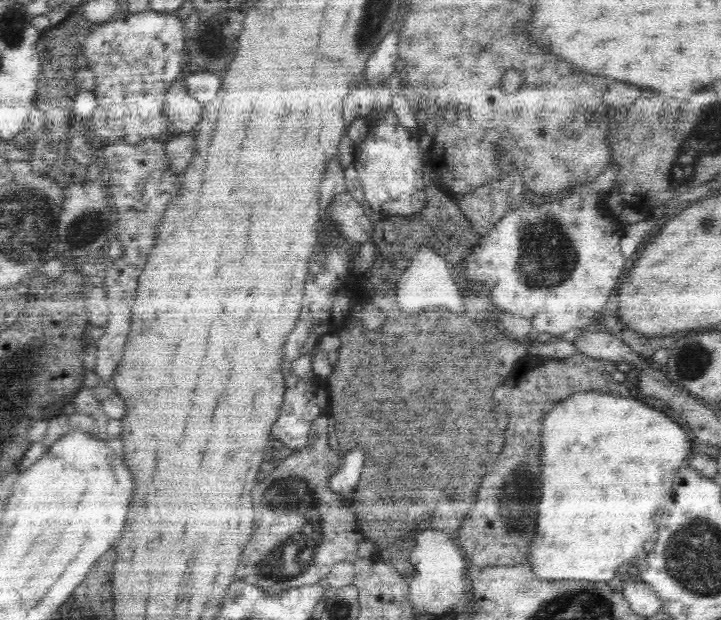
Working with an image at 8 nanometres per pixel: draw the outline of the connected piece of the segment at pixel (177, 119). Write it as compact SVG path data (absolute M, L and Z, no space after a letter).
M182 79L174 82L166 92L166 112L168 136L181 135L196 130L200 124L200 104L190 97Z

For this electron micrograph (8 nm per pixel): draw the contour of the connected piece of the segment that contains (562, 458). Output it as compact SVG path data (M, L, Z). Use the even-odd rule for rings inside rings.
M600 391L578 392L559 401L544 416L544 430L541 431L539 439L540 442L544 442L544 444L541 444L541 450L542 448L544 450L542 450L542 460L540 460L542 480L544 480L544 492L542 492L542 498L540 498L540 504L538 504L540 506L538 528L536 528L536 538L530 544L531 558L528 562L529 566L532 564L534 572L540 578L544 578L544 580L566 580L566 578L590 580L590 582L612 580L616 576L616 570L622 564L637 562L641 558L641 556L638 556L638 552L642 552L642 546L648 542L648 538L652 538L654 532L657 533L658 523L663 516L666 497L672 489L676 471L686 465L686 461L691 454L693 437L688 430L682 427L681 421L673 414L662 414L664 411L658 412L658 410L646 406L640 400L624 398L624 396L626 395L621 392L616 395Z

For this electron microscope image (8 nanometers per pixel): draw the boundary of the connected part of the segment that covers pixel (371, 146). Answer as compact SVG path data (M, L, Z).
M389 109L387 113L372 124L363 142L355 146L356 162L353 166L364 190L364 199L375 219L388 219L418 213L426 206L425 188L428 180L424 177L422 162L423 150L420 142L410 130L402 125Z

